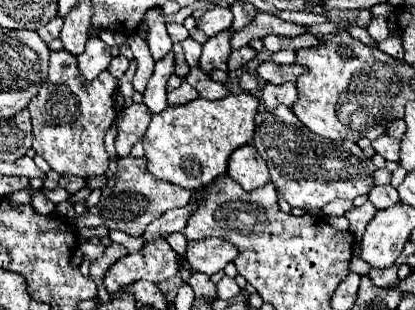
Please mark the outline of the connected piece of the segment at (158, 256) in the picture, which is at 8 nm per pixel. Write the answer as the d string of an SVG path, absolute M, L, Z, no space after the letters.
M156 238L154 242L146 244L142 250L128 254L126 258L120 258L106 274L104 286L110 294L118 292L122 286L134 284L136 280L148 280L148 282L164 282L170 280L180 272L178 256L170 248L170 244L162 238Z

